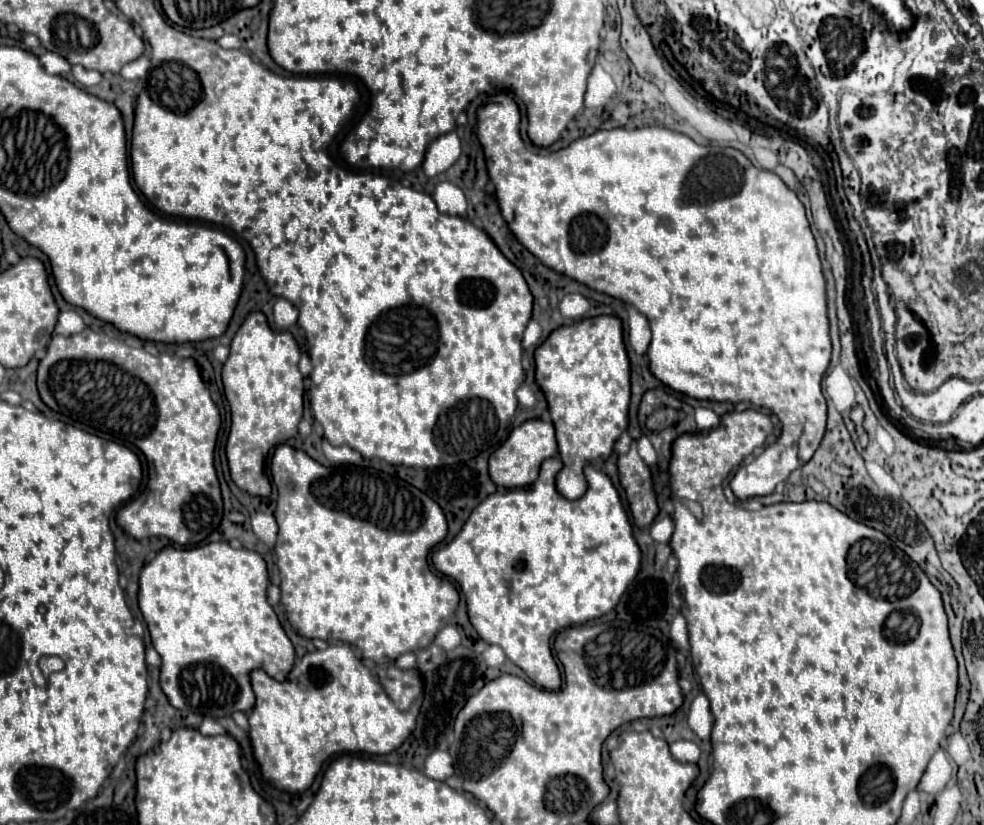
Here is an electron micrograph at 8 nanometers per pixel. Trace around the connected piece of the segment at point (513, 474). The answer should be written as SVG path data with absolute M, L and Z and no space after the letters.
M526 420L524 424L516 426L510 436L506 438L506 442L492 452L490 460L488 460L488 474L492 478L492 482L496 486L502 488L522 488L532 484L538 478L538 468L542 464L542 460L556 456L556 440L554 440L554 426L552 422L544 422L544 420Z

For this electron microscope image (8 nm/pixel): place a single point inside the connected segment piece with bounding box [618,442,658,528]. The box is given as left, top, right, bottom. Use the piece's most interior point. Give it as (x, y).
(635, 477)

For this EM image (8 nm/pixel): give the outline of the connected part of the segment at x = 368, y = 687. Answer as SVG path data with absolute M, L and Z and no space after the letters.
M334 644L334 646L328 646L326 650L314 650L314 652L308 652L300 658L298 664L294 664L292 672L288 674L288 678L284 682L278 682L274 678L270 678L264 670L252 670L250 672L250 682L254 686L254 694L256 694L256 704L254 708L248 712L248 724L250 724L250 730L248 730L248 736L250 736L250 744L252 744L252 752L254 752L254 758L260 766L260 772L262 772L262 778L266 782L270 782L274 788L278 790L284 790L284 792L304 792L312 782L314 782L314 776L318 774L320 766L324 764L324 760L328 760L330 756L334 754L340 754L340 752L366 752L366 754L388 754L392 752L394 748L398 748L408 736L410 732L414 730L416 726L416 714L420 710L420 704L422 704L422 680L418 676L418 670L406 670L402 674L398 674L396 670L396 698L390 700L388 694L384 692L382 684L378 682L378 678L362 664L360 658L356 658L354 650L348 646L348 644Z

